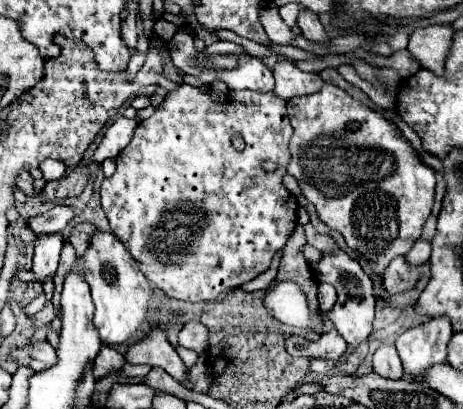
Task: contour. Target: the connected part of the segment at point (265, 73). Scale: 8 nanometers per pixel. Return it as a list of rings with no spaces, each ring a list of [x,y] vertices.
[[[180,31],[174,35],[168,47],[170,47],[172,63],[178,67],[178,71],[182,71],[184,75],[196,77],[200,83],[212,85],[214,81],[224,81],[230,89],[250,89],[250,91],[260,91],[260,93],[268,93],[274,89],[272,71],[264,65],[260,57],[248,55],[242,45],[236,45],[230,41],[216,41],[204,51],[196,51],[192,43],[192,35],[186,31]]]

